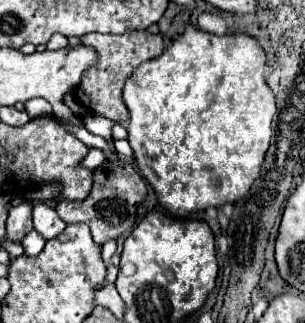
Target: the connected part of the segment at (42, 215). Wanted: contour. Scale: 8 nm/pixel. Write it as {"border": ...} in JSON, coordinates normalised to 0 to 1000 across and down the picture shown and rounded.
{"border":[[[125,628],[111,635],[111,709],[144,734],[144,740],[177,740],[210,715],[216,690],[190,672],[184,647],[157,628]]]}

